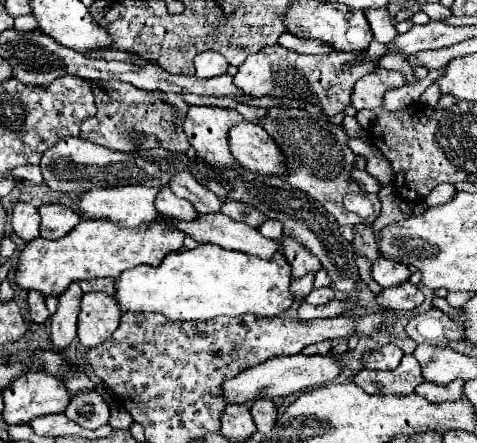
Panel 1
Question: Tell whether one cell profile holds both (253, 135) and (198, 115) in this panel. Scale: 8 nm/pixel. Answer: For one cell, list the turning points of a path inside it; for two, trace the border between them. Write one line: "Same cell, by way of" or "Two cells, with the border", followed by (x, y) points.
Two cells, with the border (239, 166), (239, 161), (235, 160), (235, 157), (231, 154), (228, 131), (233, 126), (236, 126), (236, 123), (244, 121)

